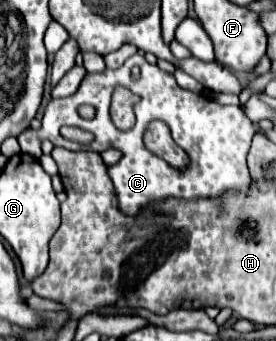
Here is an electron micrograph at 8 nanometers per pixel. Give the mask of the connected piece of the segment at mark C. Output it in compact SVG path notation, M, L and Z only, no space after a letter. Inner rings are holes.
M140 53L132 55L120 69L104 69L100 73L88 73L84 77L84 81L80 83L78 91L70 97L62 97L62 99L52 99L48 105L46 105L46 111L44 111L44 119L42 119L42 127L38 131L24 131L18 141L20 141L20 147L24 153L30 153L32 157L40 157L40 143L44 139L52 141L56 147L60 147L60 143L68 149L74 149L74 143L72 141L64 141L60 139L60 129L68 125L68 127L80 127L88 133L94 135L94 139L80 147L80 149L90 149L90 151L106 151L106 149L118 149L122 151L122 159L112 165L108 169L110 173L110 179L114 183L114 189L116 189L116 197L118 197L118 205L124 213L128 215L136 215L140 213L140 209L144 205L150 205L154 201L164 201L166 197L184 197L184 199L196 199L196 197L218 197L222 195L226 189L246 189L250 185L250 175L248 175L248 165L246 165L246 153L248 153L248 147L250 147L250 141L252 141L252 135L254 135L254 129L252 129L252 123L250 119L244 115L244 111L240 107L222 107L214 101L210 101L210 97L204 97L202 93L192 93L192 91L186 91L182 87L178 87L178 83L174 81L174 77L166 71L162 71L158 65L150 65ZM138 65L140 67L140 77L134 79L132 77L132 67ZM116 85L124 85L128 87L130 91L134 91L136 95L142 97L142 101L138 105L134 105L136 109L136 125L128 131L118 131L118 127L110 121L110 97L112 97L112 91ZM80 105L92 105L96 109L96 117L92 121L86 121L86 119L80 119L78 117L78 107ZM154 119L162 119L164 123L170 125L172 129L172 137L174 141L188 153L188 167L184 171L178 171L174 169L172 165L168 165L164 159L152 155L144 143L142 143L142 135L144 135L144 129L150 121Z

